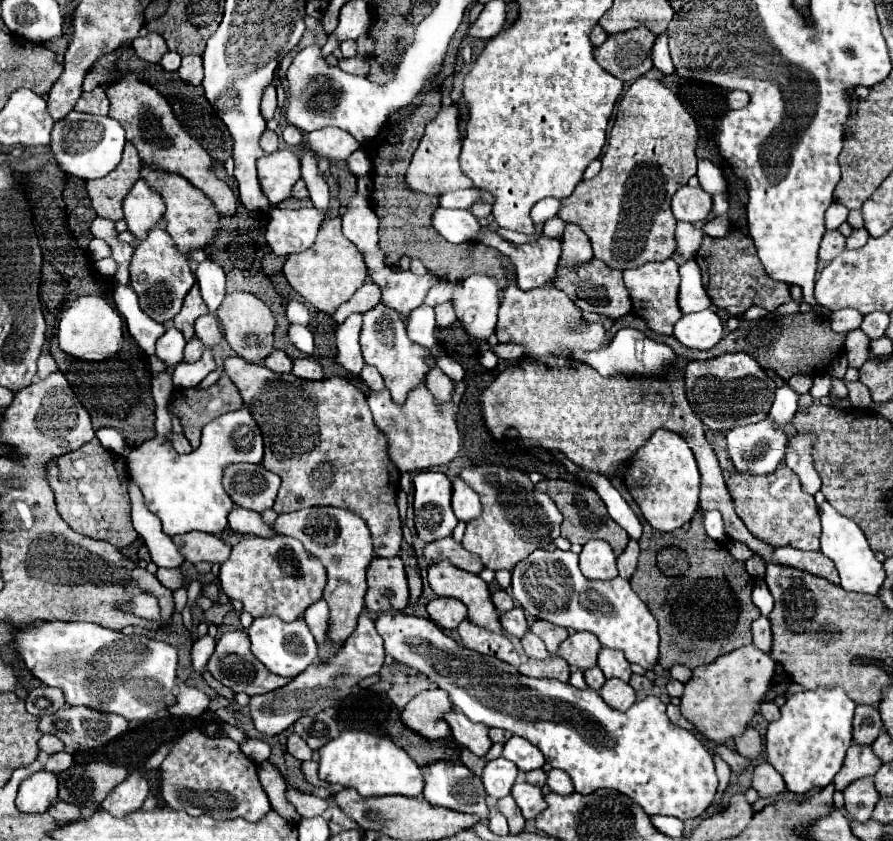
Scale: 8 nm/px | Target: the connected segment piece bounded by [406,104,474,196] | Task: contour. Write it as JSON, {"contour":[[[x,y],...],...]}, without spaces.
{"contour":[[[456,104],[442,108],[442,112],[438,112],[438,116],[426,126],[424,138],[420,140],[412,162],[408,166],[408,174],[406,174],[406,182],[410,186],[410,190],[414,192],[424,192],[424,194],[436,194],[440,196],[440,192],[448,192],[452,190],[460,190],[460,188],[472,188],[472,180],[468,176],[464,176],[464,172],[460,170],[458,164],[458,154],[460,154],[460,130],[458,130],[458,108]]]}

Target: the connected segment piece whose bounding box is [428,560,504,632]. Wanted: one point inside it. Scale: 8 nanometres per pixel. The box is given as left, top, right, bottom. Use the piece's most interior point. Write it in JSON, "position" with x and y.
{"position":[445,580]}

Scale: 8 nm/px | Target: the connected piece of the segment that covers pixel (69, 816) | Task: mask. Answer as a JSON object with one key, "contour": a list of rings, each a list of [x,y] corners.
{"contour":[[[56,800],[56,802],[54,802],[54,806],[50,806],[48,814],[50,814],[56,822],[60,822],[60,824],[70,822],[70,820],[78,820],[78,818],[82,816],[78,806],[68,804],[68,802],[62,802],[62,800]]]}

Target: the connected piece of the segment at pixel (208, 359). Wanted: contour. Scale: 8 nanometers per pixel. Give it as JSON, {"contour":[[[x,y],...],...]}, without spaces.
{"contour":[[[204,350],[202,358],[198,362],[192,362],[192,364],[182,362],[174,368],[174,372],[172,372],[174,386],[178,386],[178,388],[196,388],[214,368],[216,368],[216,364],[214,364],[212,352]]]}

